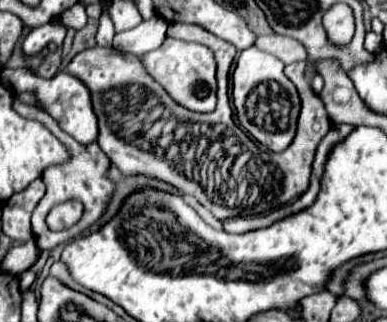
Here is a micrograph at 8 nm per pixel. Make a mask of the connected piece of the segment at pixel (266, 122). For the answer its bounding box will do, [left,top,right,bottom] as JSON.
[233,46,299,152]

